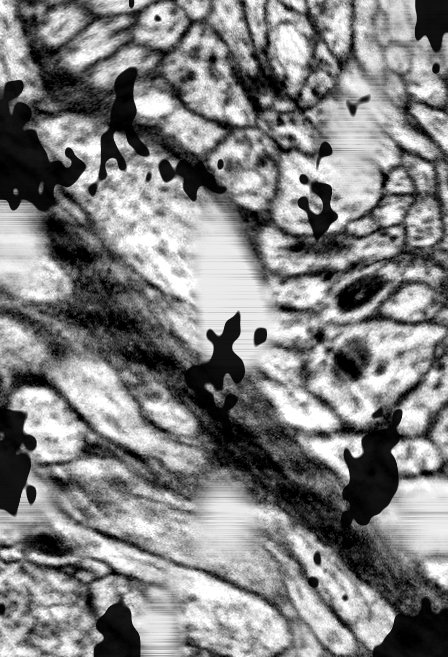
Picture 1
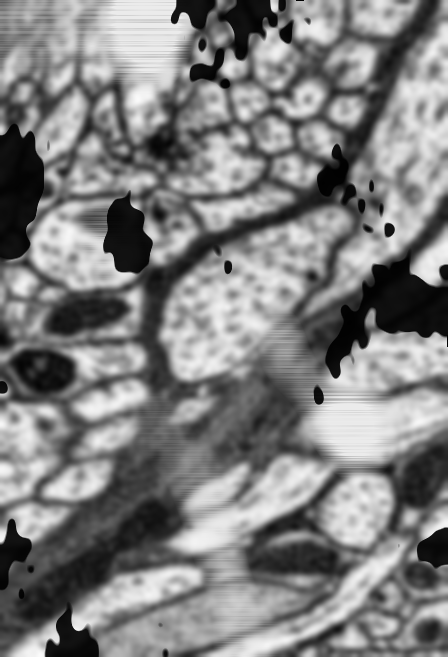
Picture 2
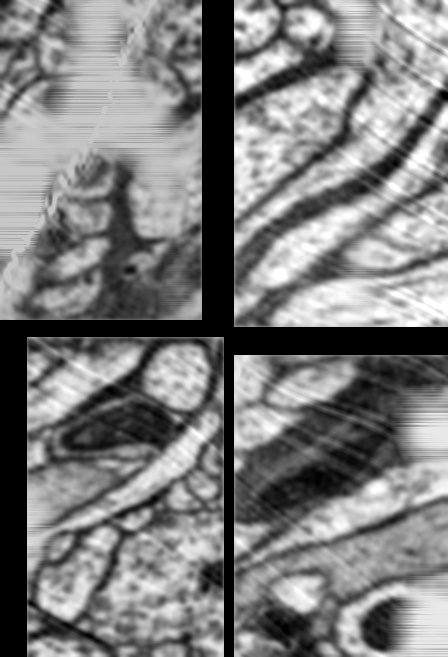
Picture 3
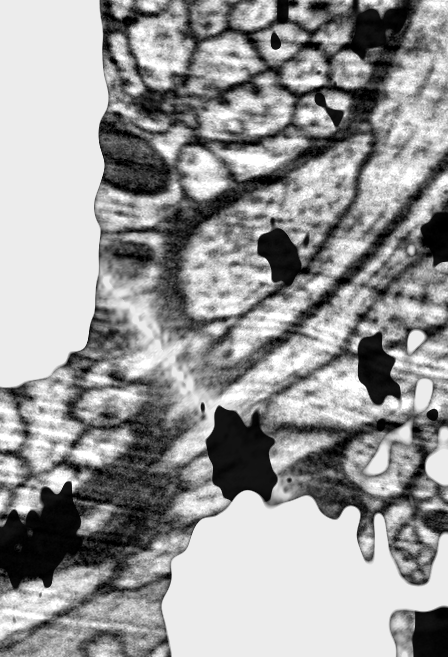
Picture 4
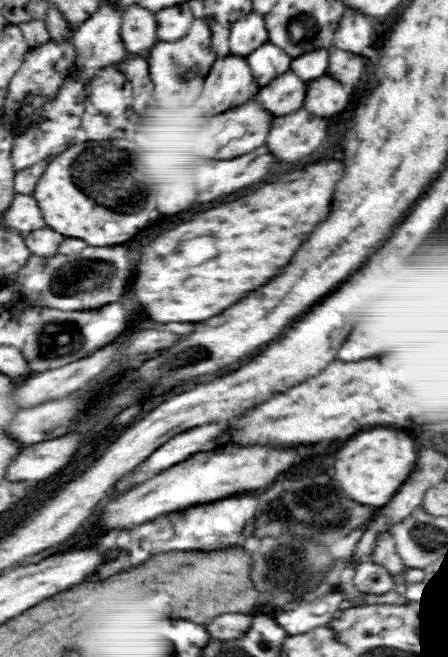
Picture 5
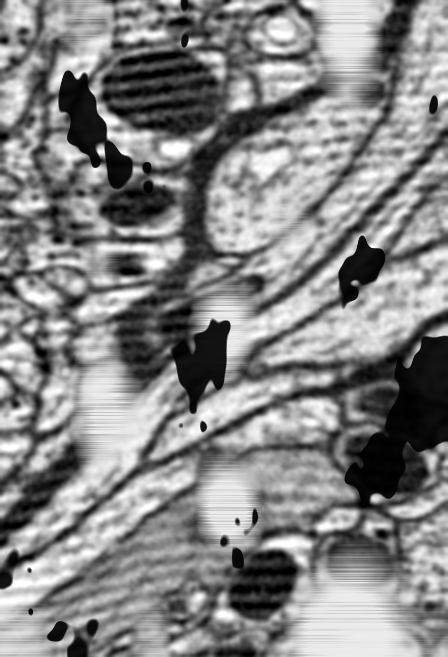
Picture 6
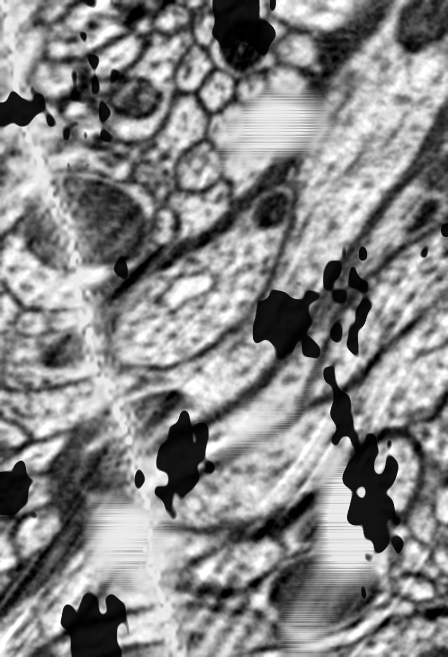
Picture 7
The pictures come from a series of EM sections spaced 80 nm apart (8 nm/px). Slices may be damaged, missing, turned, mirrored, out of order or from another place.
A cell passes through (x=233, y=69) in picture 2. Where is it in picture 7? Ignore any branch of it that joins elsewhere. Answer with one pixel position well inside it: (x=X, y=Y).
(x=193, y=71)

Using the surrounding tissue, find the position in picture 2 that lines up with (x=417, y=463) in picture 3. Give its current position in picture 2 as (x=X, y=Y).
(x=142, y=572)

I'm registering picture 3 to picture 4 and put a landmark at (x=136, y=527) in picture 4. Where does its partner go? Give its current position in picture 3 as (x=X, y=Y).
(x=344, y=472)

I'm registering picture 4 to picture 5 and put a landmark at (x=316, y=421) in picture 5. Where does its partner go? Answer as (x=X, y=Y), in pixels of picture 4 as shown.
(x=316, y=417)

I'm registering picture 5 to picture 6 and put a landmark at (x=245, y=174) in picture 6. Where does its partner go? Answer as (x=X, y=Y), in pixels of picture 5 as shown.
(x=169, y=257)

